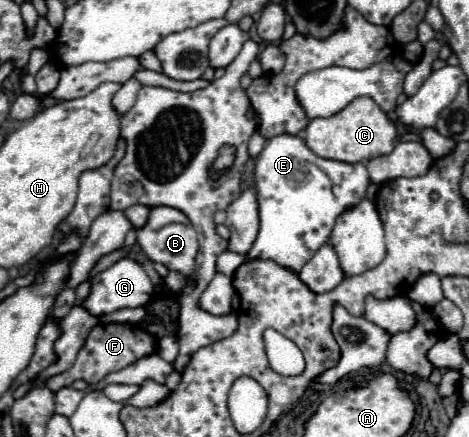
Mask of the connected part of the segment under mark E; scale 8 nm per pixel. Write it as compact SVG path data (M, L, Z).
M282 134L282 136L270 138L264 150L260 152L258 160L255 160L253 185L258 194L260 226L254 246L248 252L248 258L274 260L276 264L292 272L300 272L304 262L308 262L308 258L312 258L312 254L322 244L328 242L336 218L344 210L354 208L356 204L360 204L360 200L366 198L370 178L362 162L348 164L348 162L336 162L336 160L324 160L316 156L300 136Z

